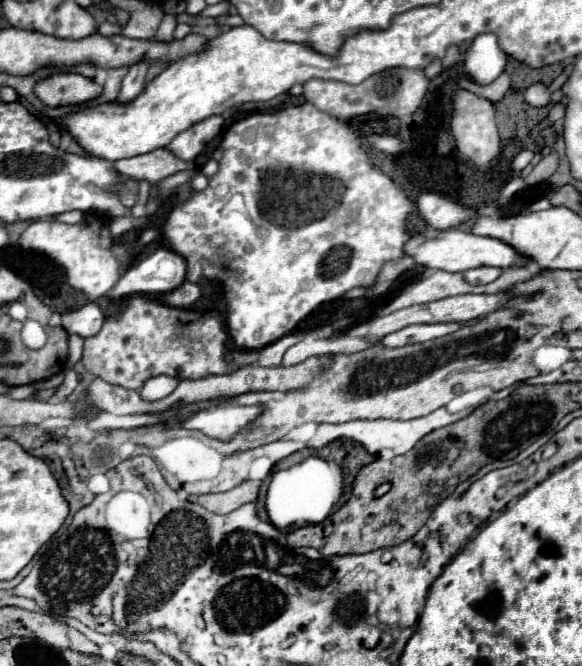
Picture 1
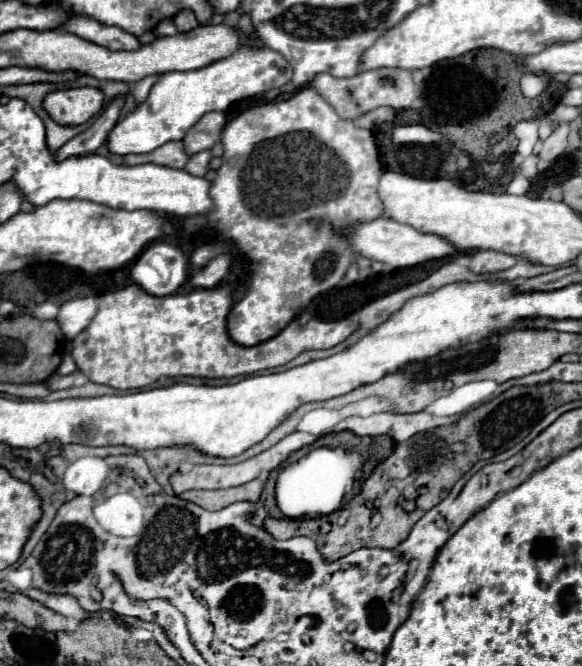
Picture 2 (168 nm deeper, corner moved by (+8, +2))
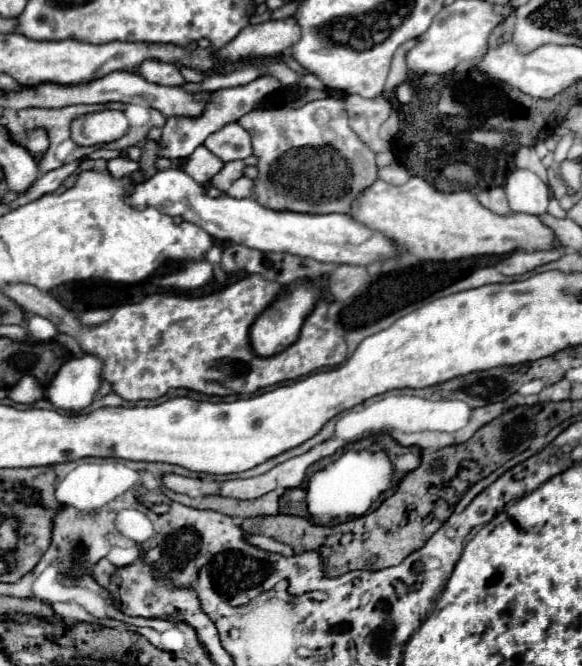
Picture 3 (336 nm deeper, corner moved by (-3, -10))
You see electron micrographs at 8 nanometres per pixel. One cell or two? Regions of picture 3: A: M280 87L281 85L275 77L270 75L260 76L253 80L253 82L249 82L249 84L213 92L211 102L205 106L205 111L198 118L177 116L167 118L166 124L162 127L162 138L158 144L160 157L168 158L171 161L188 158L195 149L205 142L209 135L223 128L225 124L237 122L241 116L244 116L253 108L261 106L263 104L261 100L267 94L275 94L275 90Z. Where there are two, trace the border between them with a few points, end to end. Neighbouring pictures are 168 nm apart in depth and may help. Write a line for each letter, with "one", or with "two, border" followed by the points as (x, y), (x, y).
A: one

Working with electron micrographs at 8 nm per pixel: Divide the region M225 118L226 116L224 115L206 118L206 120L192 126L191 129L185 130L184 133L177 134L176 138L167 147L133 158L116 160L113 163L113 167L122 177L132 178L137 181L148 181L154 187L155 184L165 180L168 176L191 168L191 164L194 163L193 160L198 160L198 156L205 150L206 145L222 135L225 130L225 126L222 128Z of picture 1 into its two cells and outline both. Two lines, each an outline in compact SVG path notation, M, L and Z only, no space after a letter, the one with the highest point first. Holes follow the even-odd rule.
M215 115L198 122L184 133L177 134L167 149L185 162L194 163L193 160L198 160L206 145L222 135L225 130L225 126L222 128L225 118L224 115Z
M167 147L133 158L116 160L114 169L122 177L148 181L152 187L172 174L191 168L191 164L176 157Z

